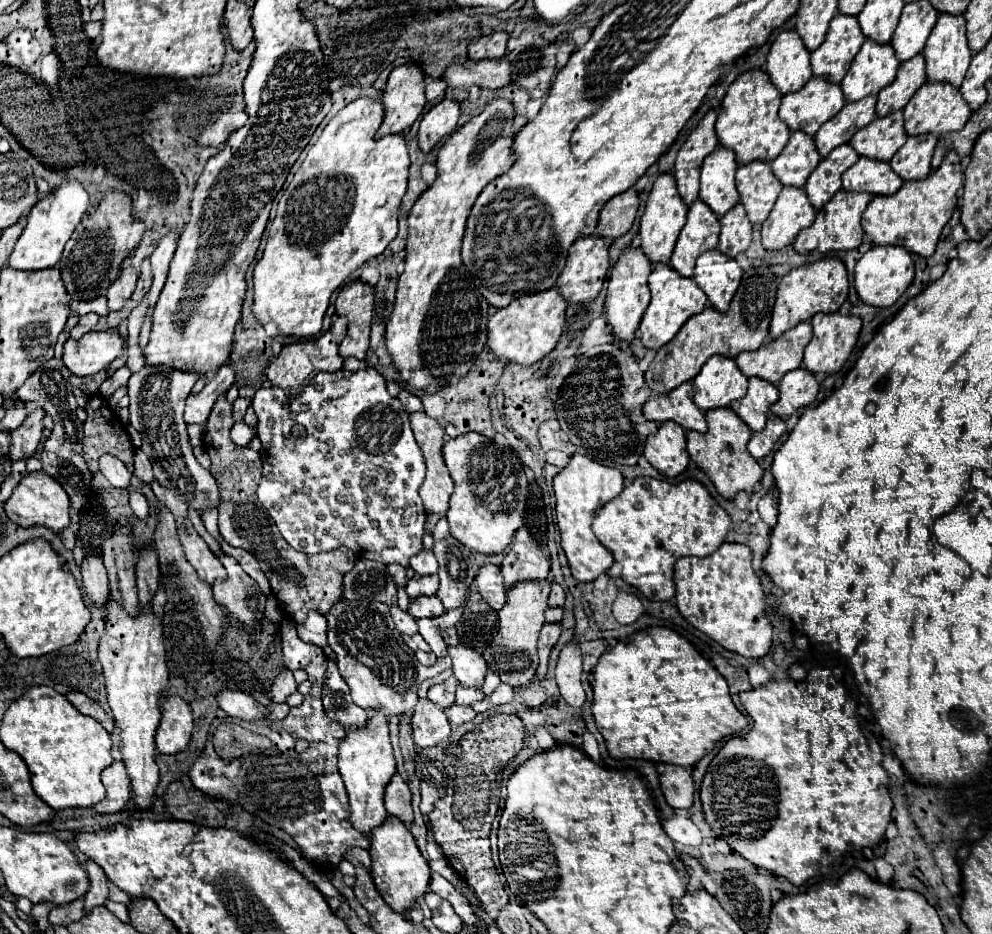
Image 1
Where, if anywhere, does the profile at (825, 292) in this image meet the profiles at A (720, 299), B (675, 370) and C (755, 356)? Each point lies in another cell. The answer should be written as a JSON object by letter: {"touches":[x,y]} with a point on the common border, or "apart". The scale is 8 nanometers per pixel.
{"A":"apart","B":{"touches":[773,308]},"C":{"touches":[789,328]}}

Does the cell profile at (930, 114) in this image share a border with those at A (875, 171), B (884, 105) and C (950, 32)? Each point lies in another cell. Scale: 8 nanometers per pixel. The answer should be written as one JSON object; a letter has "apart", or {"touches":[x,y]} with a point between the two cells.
{"A":"apart","B":{"touches":[913,94]},"C":{"touches":[944,81]}}

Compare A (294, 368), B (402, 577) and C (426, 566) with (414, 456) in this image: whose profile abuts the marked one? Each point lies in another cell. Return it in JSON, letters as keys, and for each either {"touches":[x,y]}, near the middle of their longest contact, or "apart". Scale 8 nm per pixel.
{"A":{"touches":[306,383]},"B":{"touches":[398,563]},"C":{"touches":[414,555]}}

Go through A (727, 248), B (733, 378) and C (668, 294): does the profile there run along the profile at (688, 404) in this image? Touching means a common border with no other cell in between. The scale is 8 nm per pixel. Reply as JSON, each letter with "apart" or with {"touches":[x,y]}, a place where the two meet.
{"A":"apart","B":{"touches":[693,398]},"C":"apart"}

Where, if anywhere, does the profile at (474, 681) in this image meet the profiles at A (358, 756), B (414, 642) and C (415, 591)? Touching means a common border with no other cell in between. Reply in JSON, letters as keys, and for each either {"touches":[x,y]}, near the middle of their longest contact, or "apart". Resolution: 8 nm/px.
{"A":"apart","B":"apart","C":"apart"}

